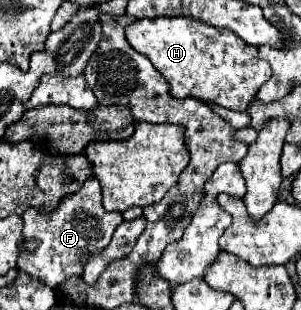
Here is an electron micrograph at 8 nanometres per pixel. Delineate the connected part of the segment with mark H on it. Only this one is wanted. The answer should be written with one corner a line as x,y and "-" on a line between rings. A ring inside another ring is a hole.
139,19
125,27
125,37
135,51
143,53
153,67
163,73
171,87
171,95
177,99
197,97
231,111
247,111
259,87
271,77
269,63
257,57
255,47
243,43
233,31
219,31
197,19

